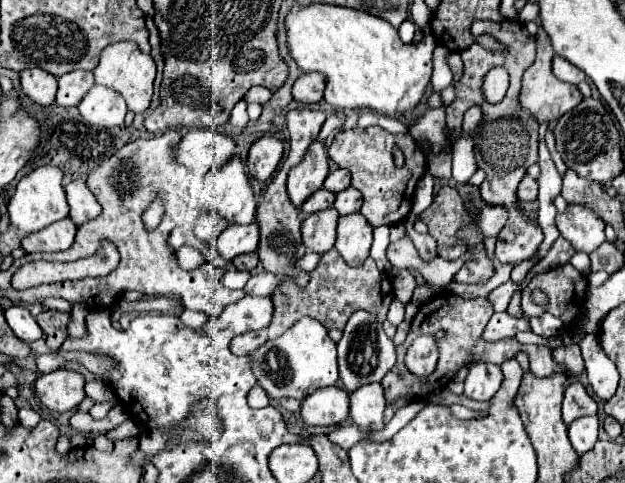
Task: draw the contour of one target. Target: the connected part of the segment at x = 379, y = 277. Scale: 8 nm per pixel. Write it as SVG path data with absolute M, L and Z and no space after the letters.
M330 250L322 256L322 262L316 270L310 272L310 284L306 288L296 286L292 280L282 278L280 286L274 290L272 300L274 300L274 318L272 324L264 330L256 330L256 332L246 332L240 334L232 340L230 348L234 354L244 356L250 354L252 350L256 350L260 344L264 344L270 338L278 338L286 328L290 328L296 320L310 316L310 318L318 318L328 330L330 328L338 328L342 330L350 318L352 312L356 310L366 310L370 314L374 314L380 322L386 320L386 312L388 312L388 302L384 298L392 298L394 290L392 290L392 282L386 278L384 272L380 272L376 268L376 262L372 258L368 258L362 266L348 266L342 256L336 250Z

